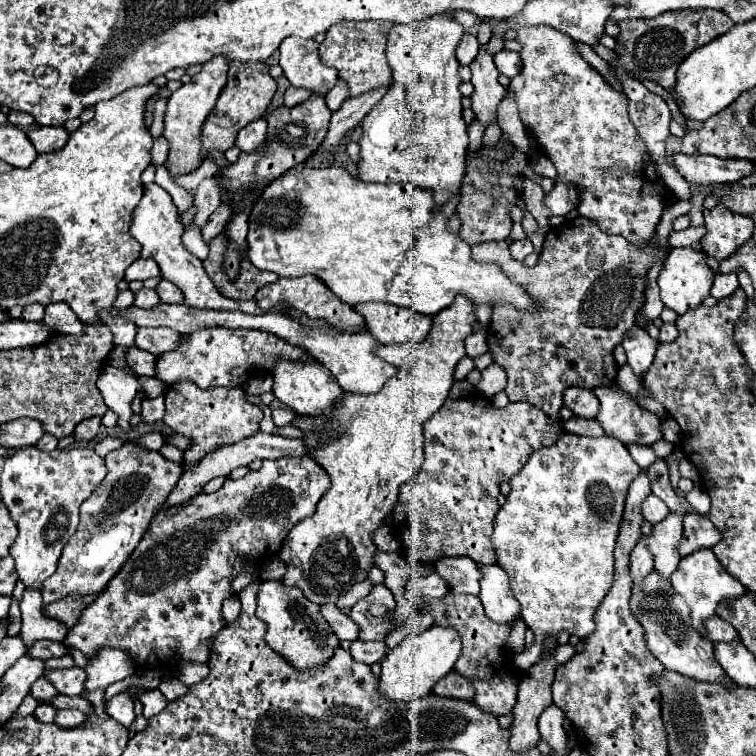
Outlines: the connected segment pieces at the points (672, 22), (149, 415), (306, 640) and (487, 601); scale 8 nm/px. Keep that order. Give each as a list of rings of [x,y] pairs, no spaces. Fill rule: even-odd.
[[[678,10],[678,12],[666,12],[658,18],[650,20],[638,20],[632,18],[630,22],[620,22],[620,36],[616,54],[618,60],[610,66],[614,68],[616,76],[632,76],[638,74],[646,80],[658,82],[662,88],[672,88],[676,84],[676,70],[680,62],[696,48],[712,42],[714,38],[728,32],[734,22],[720,12],[720,10]]]
[[[160,396],[160,398],[146,398],[146,400],[142,400],[142,412],[140,412],[140,416],[142,416],[142,420],[144,422],[158,422],[158,420],[162,420],[162,416],[164,416],[164,396]]]
[[[262,582],[258,590],[256,616],[266,624],[264,640],[268,646],[296,670],[310,670],[314,666],[326,664],[340,646],[340,640],[322,616],[320,606],[310,602],[296,586],[286,586],[282,582]]]
[[[498,564],[480,566],[482,578],[480,578],[480,600],[484,606],[484,612],[490,616],[490,620],[500,624],[514,624],[514,618],[520,614],[520,604],[512,594],[510,578]]]

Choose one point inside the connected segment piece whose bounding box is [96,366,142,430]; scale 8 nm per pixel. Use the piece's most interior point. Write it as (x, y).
(118, 389)

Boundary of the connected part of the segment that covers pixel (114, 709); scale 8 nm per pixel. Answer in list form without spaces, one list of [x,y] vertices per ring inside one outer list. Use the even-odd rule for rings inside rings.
[[[122,692],[122,694],[116,694],[110,702],[108,702],[108,714],[114,718],[114,720],[118,720],[120,724],[124,724],[124,726],[132,726],[134,724],[134,720],[136,720],[136,714],[134,714],[134,702],[132,702],[132,698],[126,694],[126,692]]]

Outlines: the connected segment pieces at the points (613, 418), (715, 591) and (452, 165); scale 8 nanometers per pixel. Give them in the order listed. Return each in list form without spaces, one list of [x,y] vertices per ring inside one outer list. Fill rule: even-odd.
[[[610,388],[592,390],[600,400],[596,420],[608,436],[618,438],[624,446],[652,446],[662,438],[662,422],[656,414],[640,408],[628,396],[620,396]]]
[[[700,550],[700,552],[694,552],[694,554],[686,556],[682,560],[682,566],[678,566],[678,570],[670,576],[670,584],[686,600],[686,604],[690,608],[692,626],[704,638],[708,636],[708,630],[704,628],[704,622],[708,618],[716,616],[716,608],[722,602],[734,602],[736,598],[746,594],[746,588],[724,570],[724,566],[716,560],[712,550]]]
[[[444,12],[444,14],[438,14],[438,16],[432,16],[432,18],[426,18],[422,22],[414,22],[414,24],[394,24],[390,28],[390,36],[388,36],[388,48],[386,48],[386,54],[388,54],[388,64],[392,66],[392,74],[394,74],[394,82],[392,86],[388,88],[388,92],[384,94],[384,98],[366,114],[366,118],[362,120],[362,138],[360,138],[360,164],[358,164],[358,172],[360,172],[360,178],[362,180],[368,180],[368,182],[410,182],[418,188],[428,188],[434,192],[434,198],[436,202],[442,206],[446,204],[458,190],[460,190],[460,184],[462,184],[462,178],[464,178],[464,170],[466,170],[466,146],[468,146],[468,126],[462,118],[462,94],[458,90],[460,86],[460,74],[458,74],[458,68],[460,68],[460,62],[456,60],[456,46],[460,42],[460,38],[464,36],[464,28],[458,26],[458,22],[454,22],[454,18]]]

